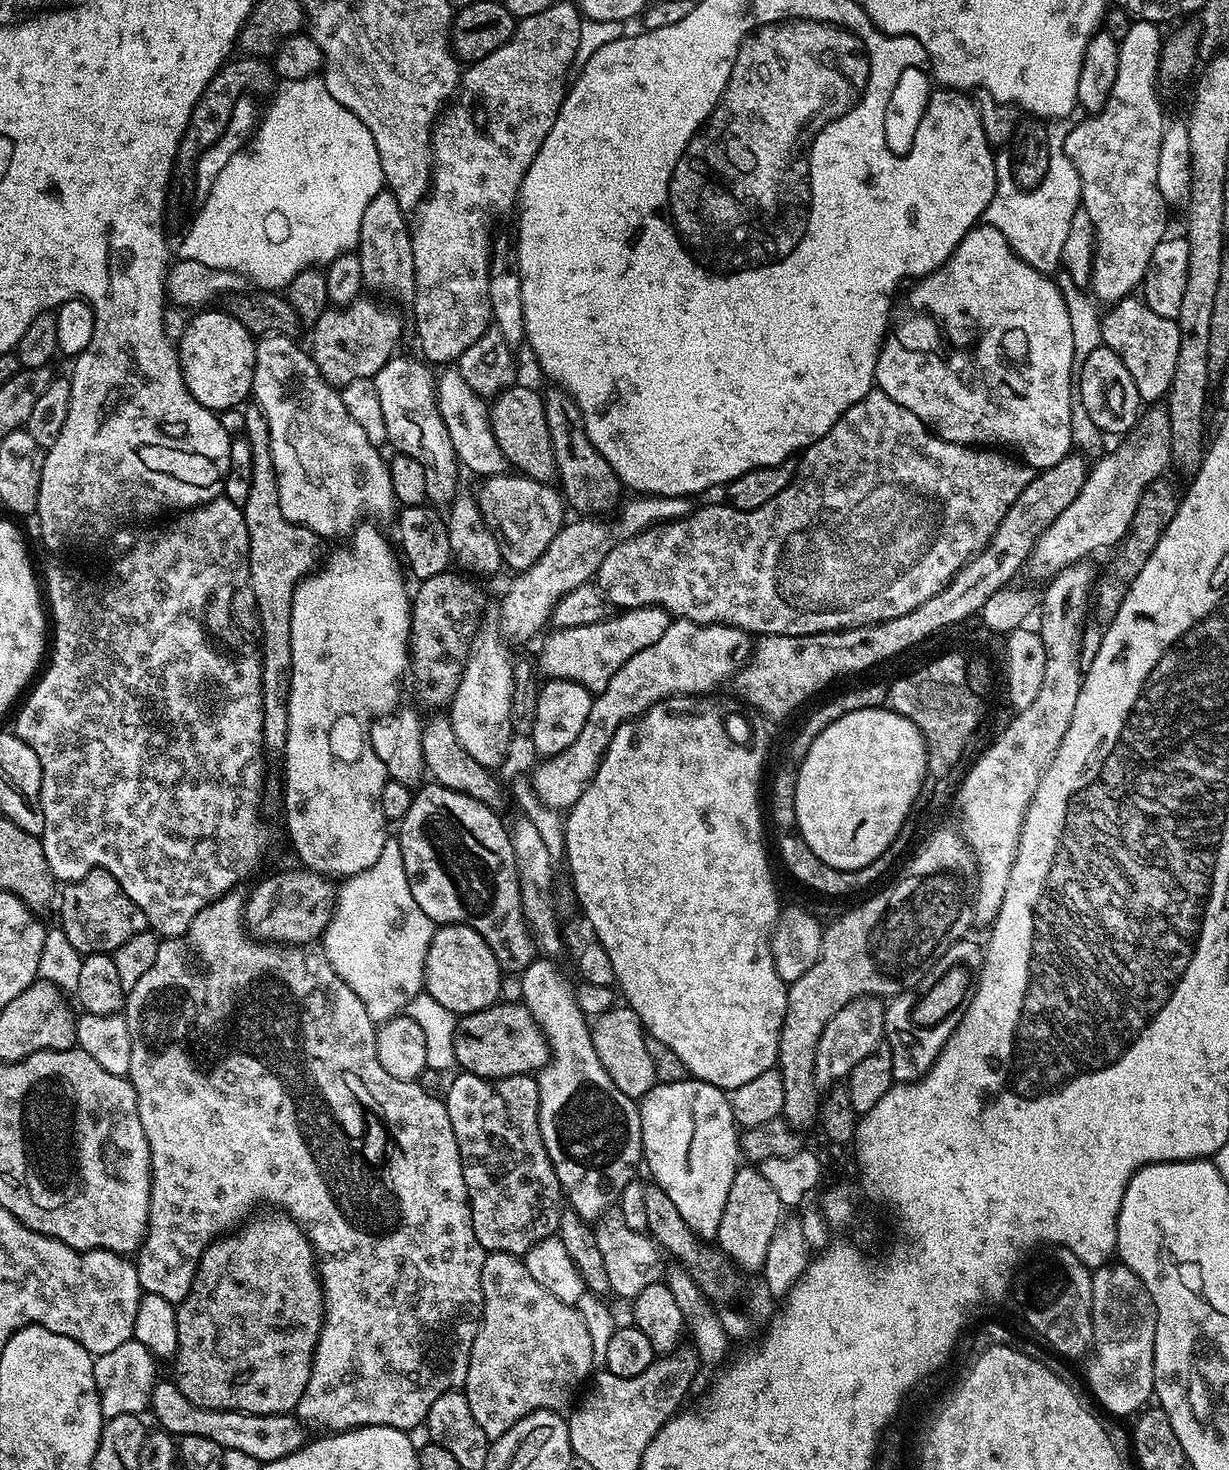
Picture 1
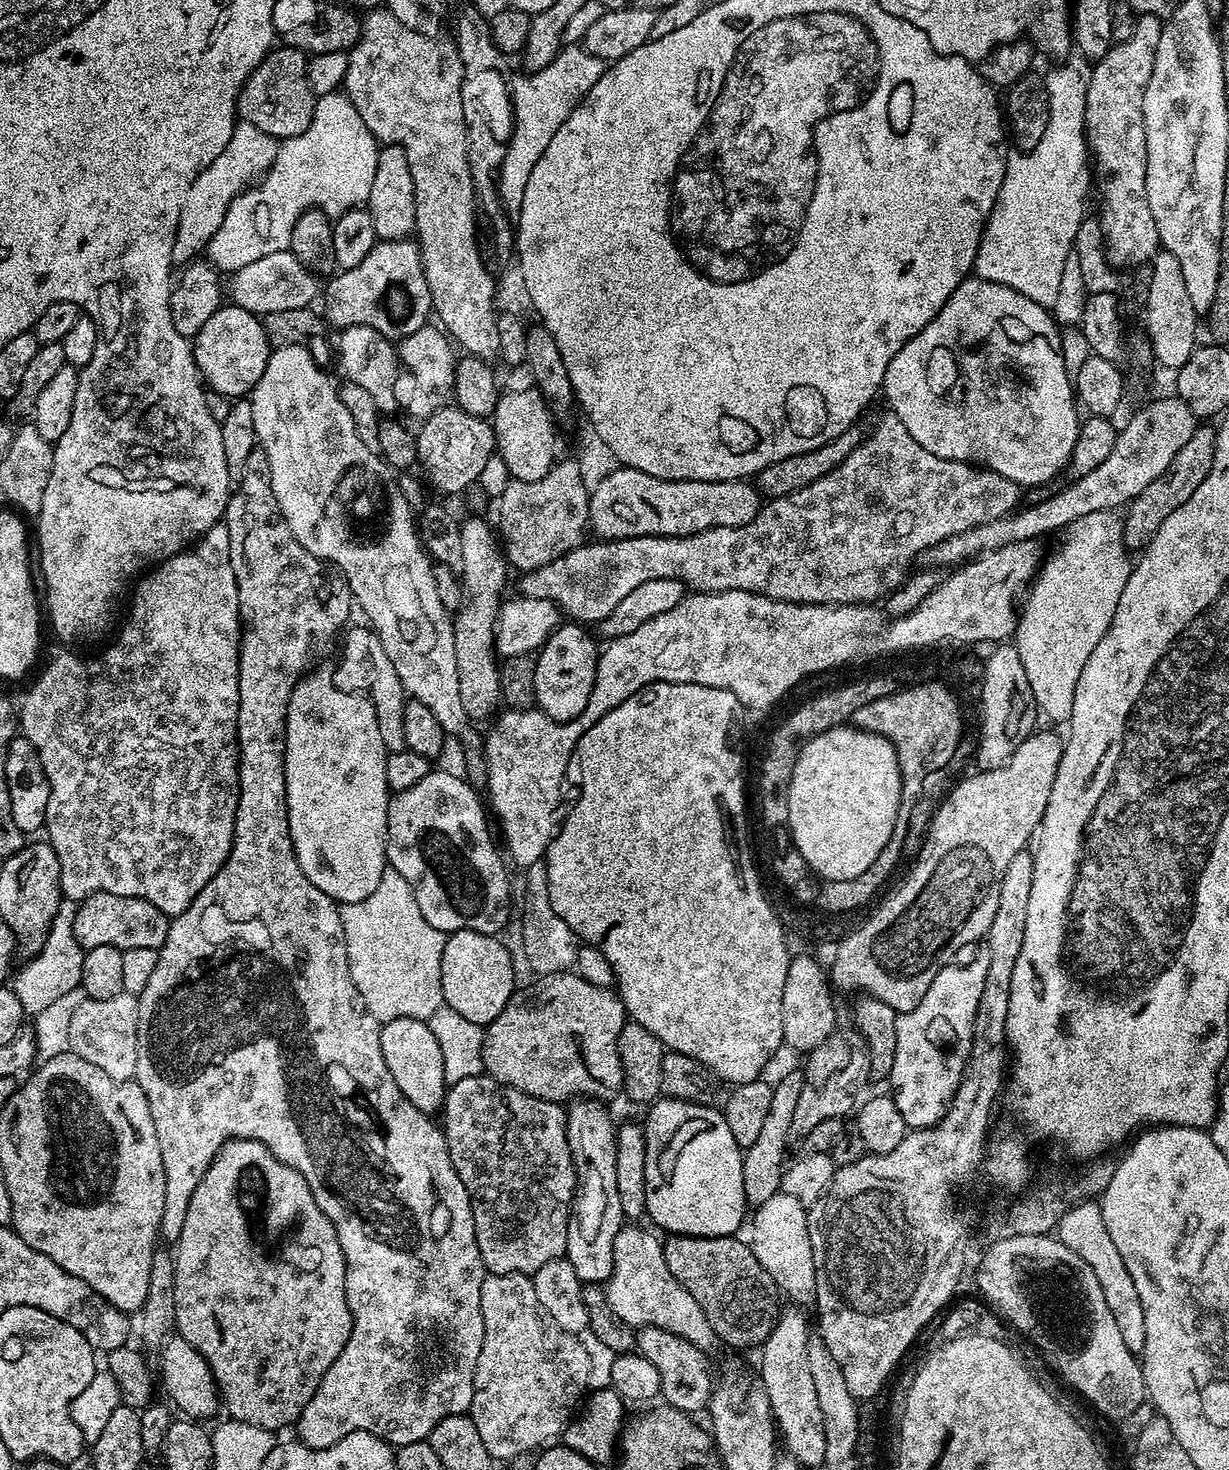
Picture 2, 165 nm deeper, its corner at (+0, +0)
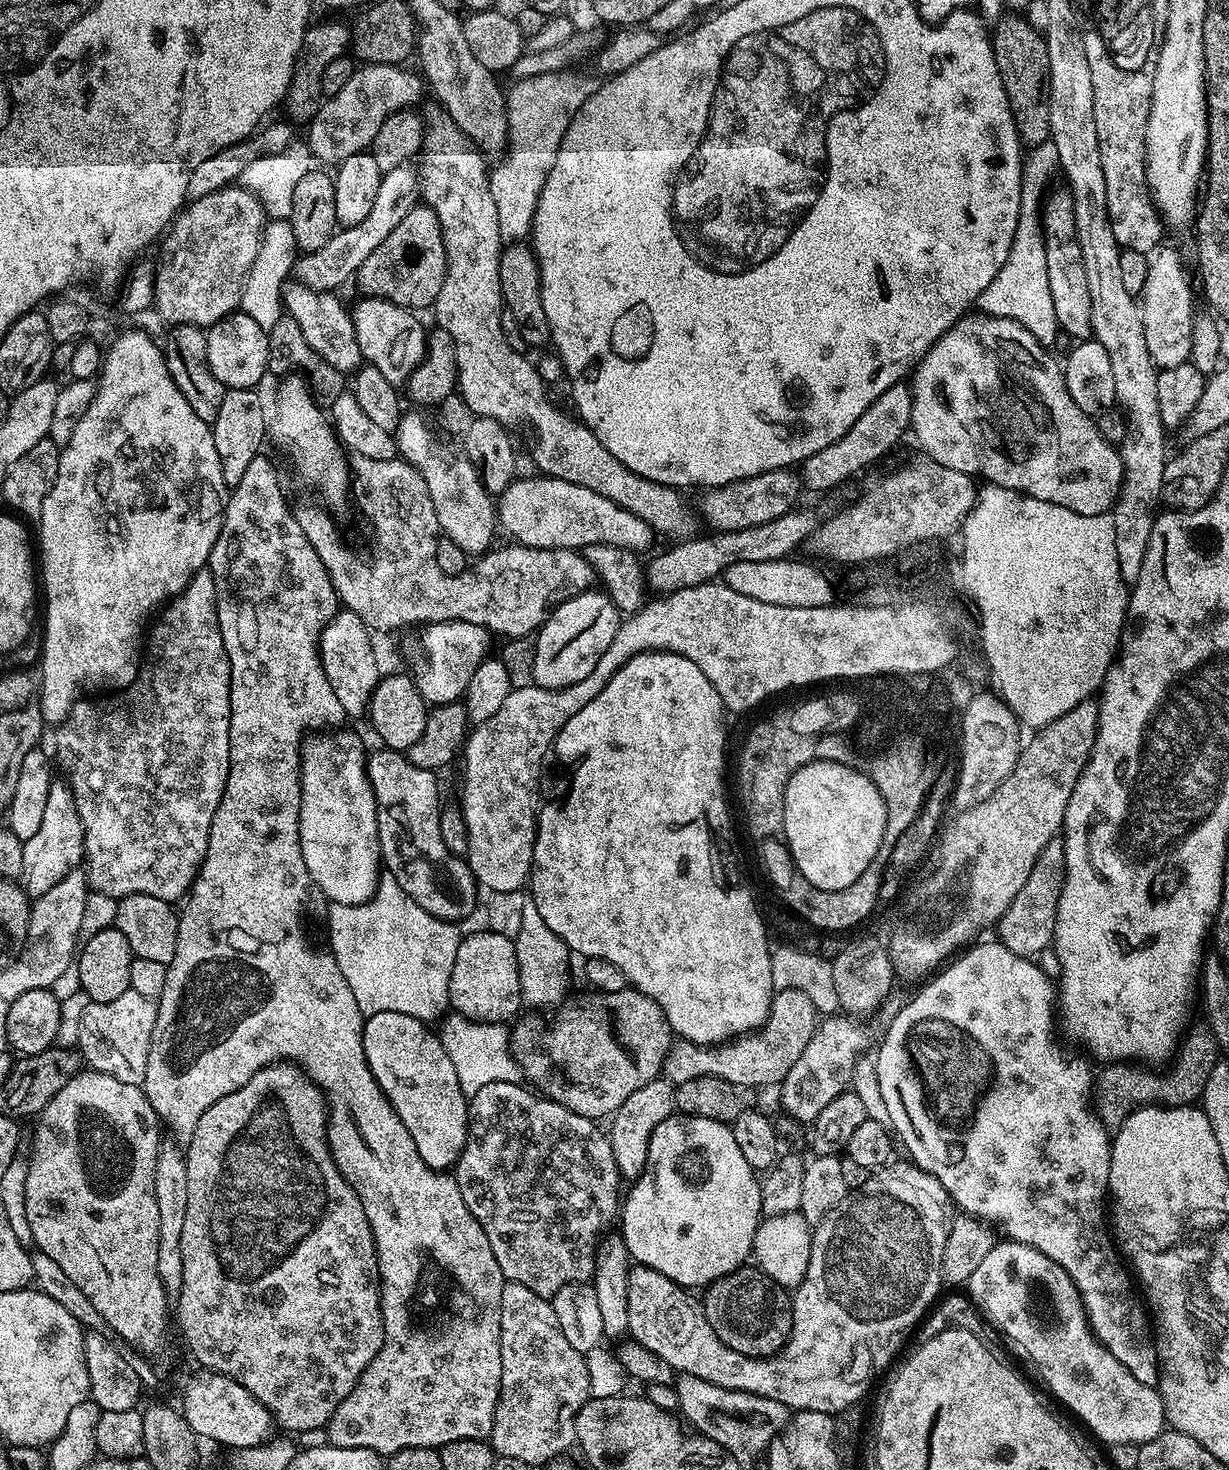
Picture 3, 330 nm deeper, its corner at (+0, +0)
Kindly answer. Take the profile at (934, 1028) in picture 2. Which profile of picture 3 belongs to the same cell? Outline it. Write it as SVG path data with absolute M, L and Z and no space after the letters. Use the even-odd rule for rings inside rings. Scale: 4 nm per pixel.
M996 938L986 941L985 944L975 944L961 951L951 963L941 967L927 981L929 984L893 1018L884 1041L880 1046L878 1044L878 1081L887 1109L890 1110L891 1129L898 1137L899 1143L901 1140L908 1147L908 1152L912 1155L909 1156L911 1163L919 1165L924 1172L929 1172L938 1178L948 1191L948 1195L952 1197L953 1205L961 1213L987 1221L1000 1232L1004 1231L1003 1235L1009 1241L1034 1247L1062 1266L1066 1273L1070 1274L1070 1278L1076 1283L1081 1294L1093 1335L1118 1362L1138 1378L1139 1382L1155 1385L1160 1379L1160 1359L1156 1357L1154 1324L1150 1319L1149 1309L1134 1283L1133 1273L1126 1267L1114 1243L1110 1220L1106 1215L1106 1205L1110 1200L1108 1179L1112 1162L1112 1136L1109 1125L1101 1119L1099 1111L1094 1107L1094 1072L1092 1076L1092 1068L1088 1065L1089 1057L1087 1055L1084 1055L1085 1057L1067 1056L1063 1046L1058 1041L1052 1040L1052 1010L1054 1014L1058 1004L1058 992L1054 987L1053 977L1051 980L1032 961L1035 959L1018 952L1011 952Z

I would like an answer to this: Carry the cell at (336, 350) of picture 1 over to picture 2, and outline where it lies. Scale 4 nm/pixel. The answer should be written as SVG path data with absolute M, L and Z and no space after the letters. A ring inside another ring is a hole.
M412 238L379 241L358 266L337 271L323 285L322 304L323 300L322 316L331 327L333 324L336 330L343 330L350 326L370 326L393 342L402 341L414 334L414 330L425 327L434 312L420 245Z

